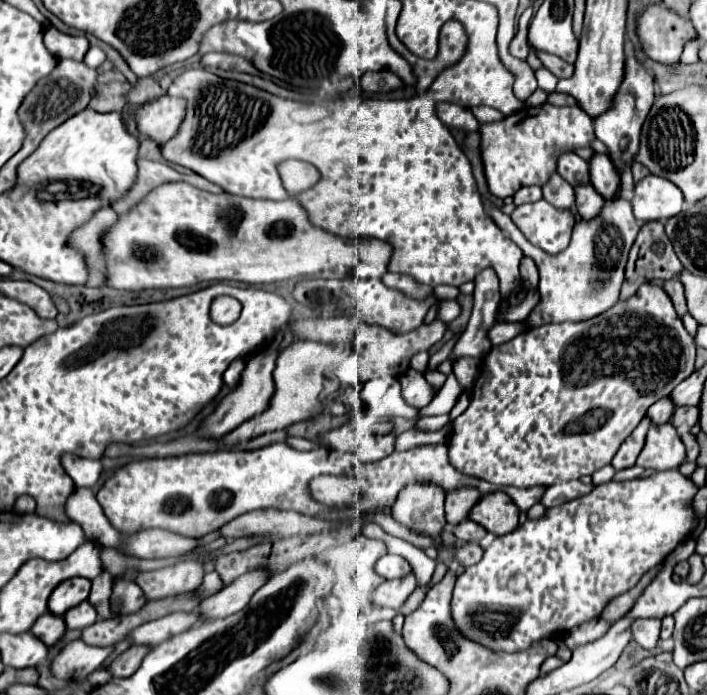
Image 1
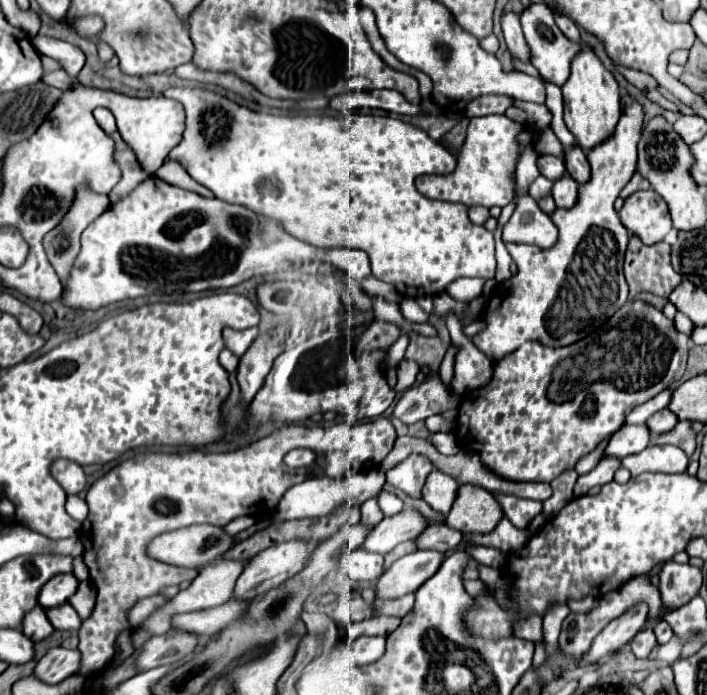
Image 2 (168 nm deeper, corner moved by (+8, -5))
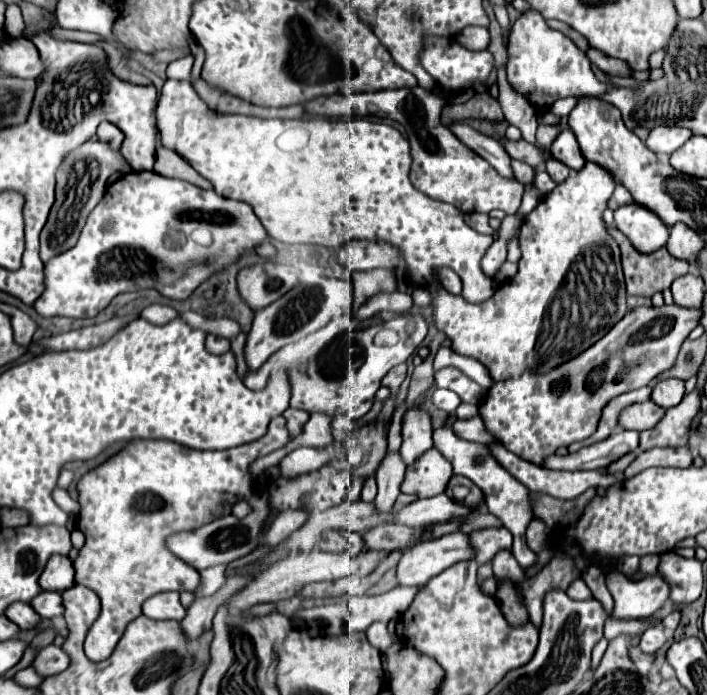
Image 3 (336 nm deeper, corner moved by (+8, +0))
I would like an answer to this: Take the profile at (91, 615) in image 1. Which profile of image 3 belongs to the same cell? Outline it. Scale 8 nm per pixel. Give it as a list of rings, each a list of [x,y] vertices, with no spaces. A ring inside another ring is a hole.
[[[39,592],[33,600],[31,606],[41,618],[53,619],[62,616],[64,613],[63,598],[57,592]]]

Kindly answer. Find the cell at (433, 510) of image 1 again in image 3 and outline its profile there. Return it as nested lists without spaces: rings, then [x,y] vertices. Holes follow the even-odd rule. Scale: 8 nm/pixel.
[[[411,410],[409,414],[405,414],[403,418],[403,444],[401,444],[401,458],[405,462],[405,466],[411,466],[411,462],[415,462],[415,458],[423,456],[431,446],[431,418],[427,416],[427,412],[423,410]]]

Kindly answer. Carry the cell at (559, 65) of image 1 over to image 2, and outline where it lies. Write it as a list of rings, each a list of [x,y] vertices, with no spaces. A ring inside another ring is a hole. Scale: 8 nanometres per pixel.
[[[503,11],[501,29],[503,29],[503,37],[505,37],[505,43],[511,51],[511,55],[529,63],[529,47],[525,45],[525,39],[523,39],[523,33],[521,33],[519,15],[513,13],[513,11]]]

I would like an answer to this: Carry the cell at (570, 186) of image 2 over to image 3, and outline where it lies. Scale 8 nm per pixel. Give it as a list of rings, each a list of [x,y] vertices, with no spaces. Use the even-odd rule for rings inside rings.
[[[549,158],[549,160],[547,160],[547,172],[549,172],[549,176],[551,176],[557,184],[565,182],[567,176],[569,176],[569,168],[567,168],[563,162],[555,160],[555,158]]]

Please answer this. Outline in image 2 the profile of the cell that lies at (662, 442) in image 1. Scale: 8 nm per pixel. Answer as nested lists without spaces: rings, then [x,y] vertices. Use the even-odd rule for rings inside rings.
[[[651,445],[643,449],[639,455],[629,455],[621,461],[623,467],[631,471],[631,475],[641,475],[645,471],[653,473],[683,473],[687,469],[687,455],[679,451],[679,447],[671,445]]]

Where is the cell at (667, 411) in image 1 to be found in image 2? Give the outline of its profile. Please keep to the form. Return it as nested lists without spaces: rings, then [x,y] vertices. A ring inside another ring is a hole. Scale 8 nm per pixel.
[[[635,425],[635,427],[621,427],[613,437],[609,439],[603,457],[615,457],[623,459],[627,455],[635,455],[643,451],[649,445],[649,431],[645,425]]]

